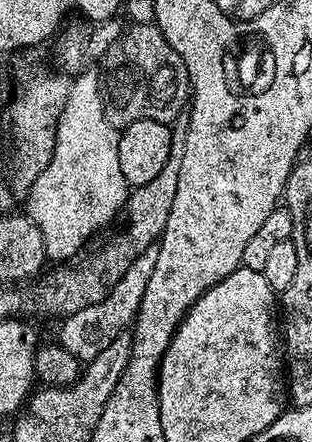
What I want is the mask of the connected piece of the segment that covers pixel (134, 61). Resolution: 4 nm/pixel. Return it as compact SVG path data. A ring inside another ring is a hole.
M155 23L124 30L109 46L98 68L102 106L108 124L122 130L134 122L153 120L171 125L185 115L190 104L188 71L174 46L166 42Z

